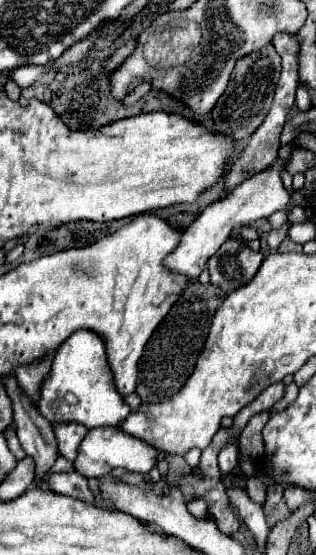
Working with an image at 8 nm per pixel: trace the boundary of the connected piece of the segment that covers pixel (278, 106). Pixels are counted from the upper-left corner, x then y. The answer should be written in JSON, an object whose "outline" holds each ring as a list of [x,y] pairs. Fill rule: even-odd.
{"outline":[[[279,34],[279,38],[275,38],[273,42],[275,50],[279,52],[279,56],[283,58],[283,70],[281,70],[281,78],[277,82],[275,88],[275,96],[273,96],[273,104],[271,110],[265,118],[265,122],[255,130],[255,134],[251,136],[247,148],[241,152],[241,156],[233,162],[231,172],[225,176],[225,188],[233,190],[235,186],[239,186],[243,180],[251,178],[253,174],[265,170],[275,158],[277,158],[277,150],[279,150],[279,134],[283,130],[283,124],[287,122],[287,116],[291,112],[291,106],[295,104],[295,90],[297,90],[297,78],[295,78],[295,50],[297,50],[297,38],[289,36],[289,34]]]}

